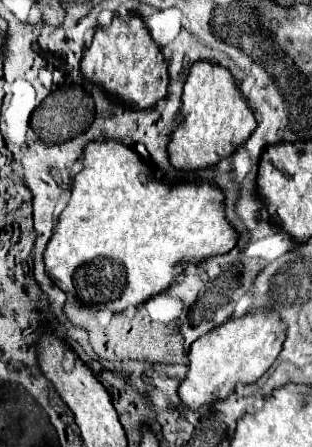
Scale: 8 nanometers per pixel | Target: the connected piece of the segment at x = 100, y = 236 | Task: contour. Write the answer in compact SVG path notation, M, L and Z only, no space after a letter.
M109 140L109 142L89 142L83 150L83 170L73 178L73 184L71 184L71 198L65 206L65 210L61 212L59 220L57 220L57 226L53 230L53 236L45 248L45 272L49 274L49 278L55 282L55 286L59 286L65 294L73 296L73 298L79 298L81 304L85 306L91 306L95 304L97 310L109 310L113 314L129 308L129 306L139 306L143 304L145 300L149 300L151 296L157 296L161 292L165 292L169 288L169 284L175 280L177 274L181 274L181 268L187 266L189 262L201 262L209 256L217 256L217 254L225 254L229 252L235 242L237 242L237 234L235 230L231 228L231 224L225 220L225 214L223 214L223 192L207 182L195 186L195 184L181 184L181 186L163 186L163 184L157 184L151 176L153 172L149 170L149 166L141 160L141 156L133 150L133 148L127 148L125 144L121 142L115 142L115 140Z

